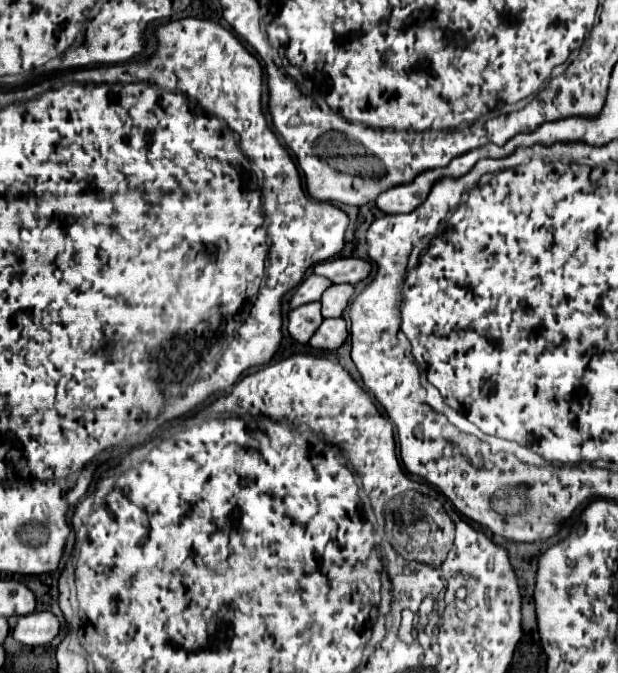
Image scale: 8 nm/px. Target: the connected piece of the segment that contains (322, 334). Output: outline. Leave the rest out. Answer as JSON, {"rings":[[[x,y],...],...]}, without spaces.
{"rings":[[[342,317],[340,319],[324,319],[320,329],[310,339],[310,345],[314,349],[336,351],[346,341],[346,337],[348,337],[348,329],[346,329],[346,321]]]}

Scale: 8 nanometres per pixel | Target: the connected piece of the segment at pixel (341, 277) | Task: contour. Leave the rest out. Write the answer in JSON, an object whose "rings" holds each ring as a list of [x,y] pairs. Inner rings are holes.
{"rings":[[[338,257],[338,259],[332,259],[332,261],[324,261],[324,263],[318,263],[314,267],[314,273],[322,275],[322,277],[328,277],[332,283],[360,283],[362,279],[366,279],[372,271],[372,265],[364,259],[344,259],[344,257]]]}

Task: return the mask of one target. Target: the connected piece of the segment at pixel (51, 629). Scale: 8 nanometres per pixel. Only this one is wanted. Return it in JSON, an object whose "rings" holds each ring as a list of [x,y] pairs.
{"rings":[[[42,611],[42,613],[30,613],[20,617],[12,635],[20,643],[36,647],[36,645],[52,643],[58,637],[60,627],[62,623],[56,615],[52,615],[50,611]]]}

